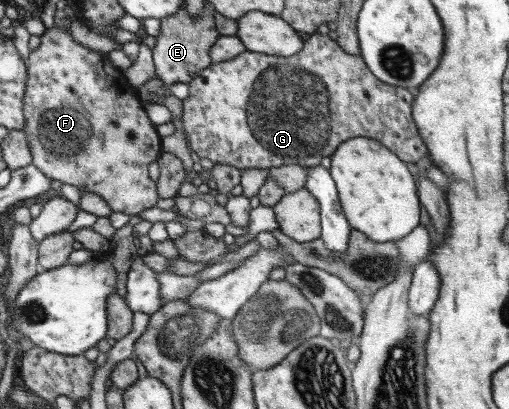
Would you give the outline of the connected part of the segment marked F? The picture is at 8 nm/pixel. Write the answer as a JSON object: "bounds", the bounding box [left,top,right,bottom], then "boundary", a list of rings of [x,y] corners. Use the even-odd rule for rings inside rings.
{"bounds":[23,25,163,215],"boundary":[[[55,25],[54,28],[48,28],[42,36],[41,41],[36,50],[32,50],[29,55],[28,64],[28,78],[27,87],[23,97],[23,116],[25,117],[24,134],[26,142],[32,151],[32,165],[40,170],[48,179],[60,181],[63,184],[70,184],[79,187],[84,187],[88,193],[94,193],[101,196],[113,212],[124,212],[128,215],[138,215],[143,210],[154,208],[158,202],[159,194],[157,193],[157,183],[151,180],[149,176],[149,166],[152,162],[157,161],[159,154],[163,150],[161,144],[162,138],[157,134],[157,129],[148,118],[144,110],[143,102],[140,101],[139,93],[136,87],[131,85],[125,77],[124,71],[118,69],[115,64],[109,59],[108,53],[101,53],[100,51],[92,51],[79,43],[76,43],[66,33],[64,29],[60,29]]]}

